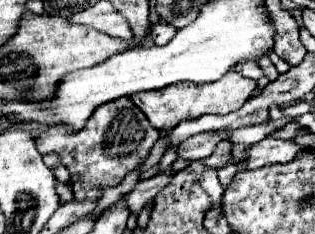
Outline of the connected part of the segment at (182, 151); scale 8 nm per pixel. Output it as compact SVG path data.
M223 130L223 132L203 132L203 134L195 134L191 138L187 138L183 144L179 144L179 156L189 158L189 160L201 160L211 156L211 152L215 150L215 146L221 140L229 140L231 132Z

